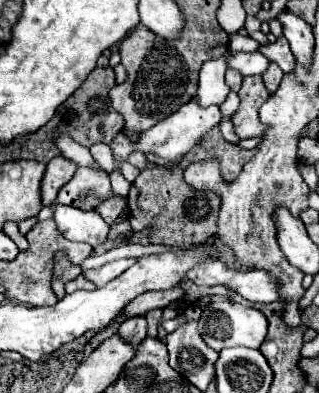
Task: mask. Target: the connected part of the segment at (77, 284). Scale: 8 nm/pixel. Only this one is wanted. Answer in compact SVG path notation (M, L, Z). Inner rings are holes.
M80 274L78 278L66 282L66 294L76 292L76 290L94 290L94 288L96 288L96 286L94 286L90 280L86 280L82 274Z

